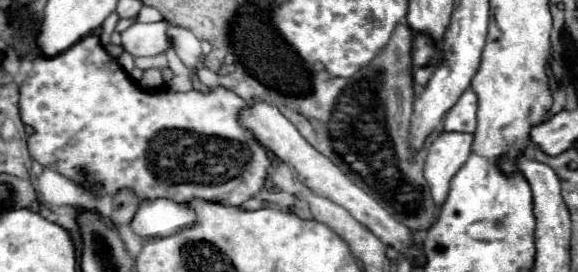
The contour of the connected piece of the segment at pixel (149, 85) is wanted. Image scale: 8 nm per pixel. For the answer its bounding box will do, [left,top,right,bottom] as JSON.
[139,69,163,89]

